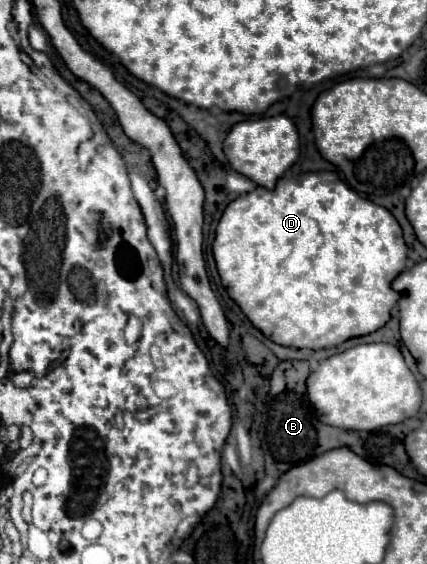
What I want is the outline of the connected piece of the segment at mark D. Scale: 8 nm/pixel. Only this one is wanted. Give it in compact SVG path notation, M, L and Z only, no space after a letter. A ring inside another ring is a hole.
M309 172L309 174L303 174L301 178L295 178L295 180L281 178L273 190L265 190L265 188L257 186L253 192L247 192L245 196L239 196L233 202L229 202L219 224L217 224L217 230L215 230L213 258L215 258L223 288L239 304L239 308L245 312L245 316L253 322L255 328L259 328L275 344L317 350L317 348L337 346L337 344L341 344L349 338L355 338L355 336L371 334L389 322L391 308L399 300L397 292L393 292L393 288L391 288L391 282L405 268L407 244L403 240L403 232L401 232L399 222L393 218L393 214L387 208L361 198L355 190L351 190L345 182L341 182L341 178L335 172Z

